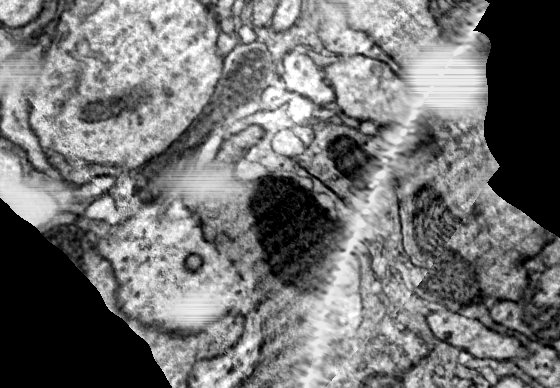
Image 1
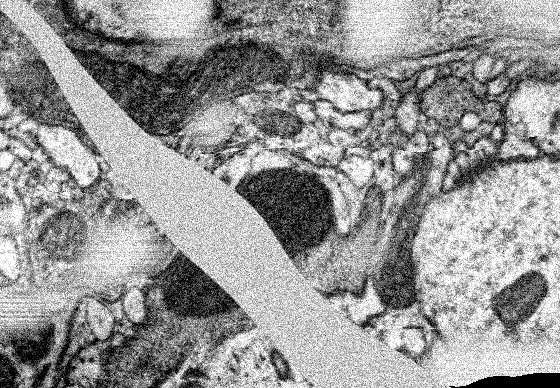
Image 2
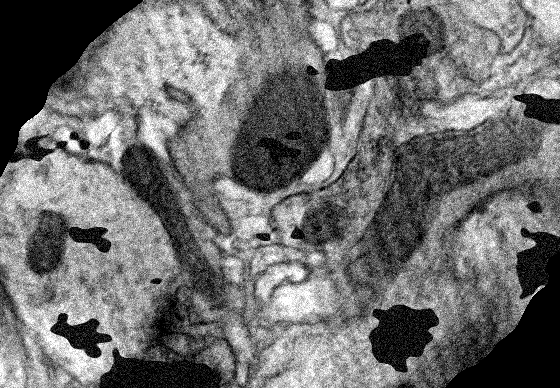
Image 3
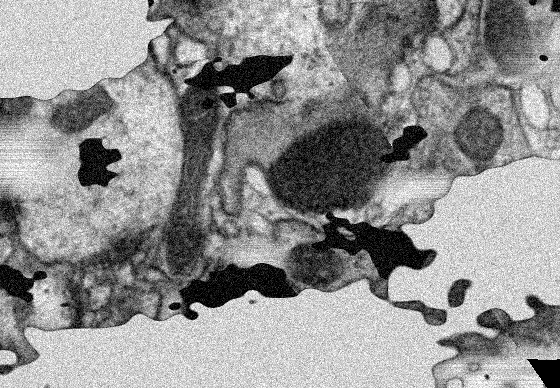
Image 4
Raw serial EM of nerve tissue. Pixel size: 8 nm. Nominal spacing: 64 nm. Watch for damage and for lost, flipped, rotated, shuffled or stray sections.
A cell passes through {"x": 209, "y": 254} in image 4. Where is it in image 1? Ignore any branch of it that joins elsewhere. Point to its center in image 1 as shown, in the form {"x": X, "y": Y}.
{"x": 272, "y": 98}

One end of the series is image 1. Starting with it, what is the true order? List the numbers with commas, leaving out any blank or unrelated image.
1, 4, 3, 2

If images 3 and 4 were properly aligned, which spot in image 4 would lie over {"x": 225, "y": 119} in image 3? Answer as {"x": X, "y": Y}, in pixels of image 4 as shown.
{"x": 295, "y": 120}

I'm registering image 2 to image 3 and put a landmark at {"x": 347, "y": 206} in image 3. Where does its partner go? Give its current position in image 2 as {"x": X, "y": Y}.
{"x": 243, "y": 122}

